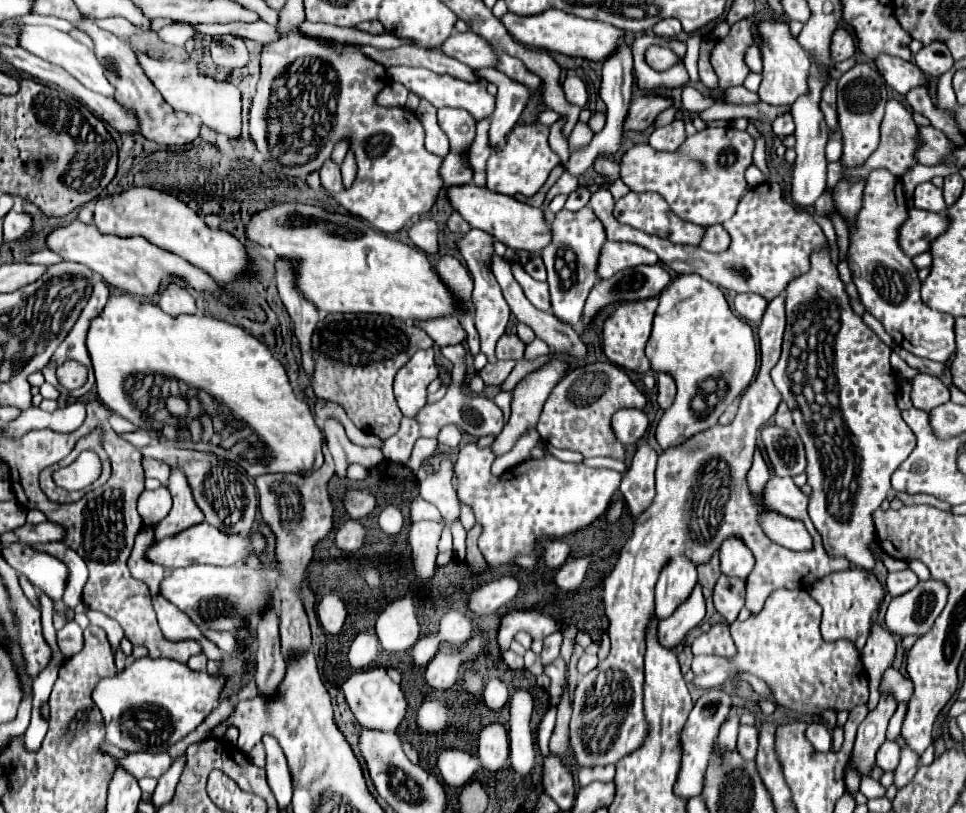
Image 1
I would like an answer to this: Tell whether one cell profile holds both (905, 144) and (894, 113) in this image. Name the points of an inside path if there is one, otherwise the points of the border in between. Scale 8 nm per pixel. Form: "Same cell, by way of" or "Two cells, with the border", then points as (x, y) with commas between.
Same cell, by way of (906, 136)

